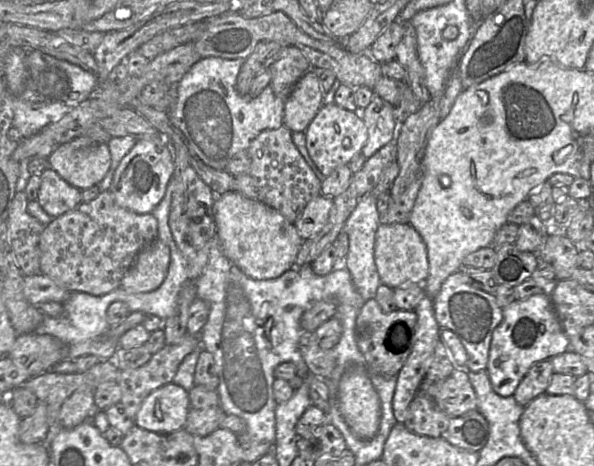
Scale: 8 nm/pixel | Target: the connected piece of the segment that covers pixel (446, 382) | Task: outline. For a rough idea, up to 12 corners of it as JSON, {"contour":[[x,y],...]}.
{"contour":[[454,369],[427,393],[439,409],[459,417],[478,407],[468,374]]}

